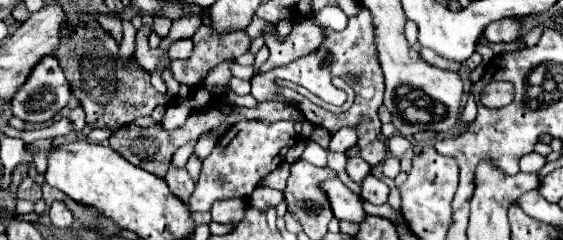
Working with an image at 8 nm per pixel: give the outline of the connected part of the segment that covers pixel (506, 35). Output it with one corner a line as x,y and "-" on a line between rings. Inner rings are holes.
514,18
496,20
484,30
484,36
490,42
514,42
518,40
520,28
522,28
522,20
514,20

